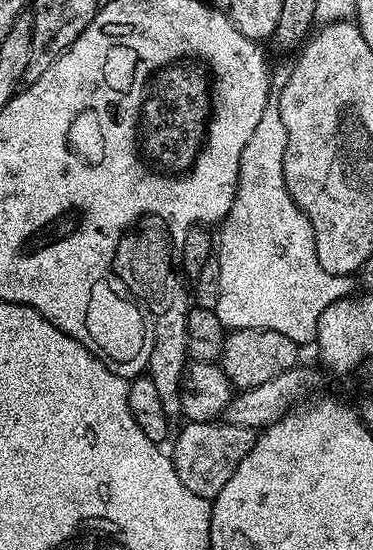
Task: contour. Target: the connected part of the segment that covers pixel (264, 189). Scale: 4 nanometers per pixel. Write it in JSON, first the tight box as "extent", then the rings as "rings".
{"extent":[215,104,355,344],"rings":[[[271,104],[265,109],[263,116],[259,116],[259,124],[251,132],[251,138],[247,140],[247,148],[243,148],[243,156],[239,160],[237,191],[228,214],[225,215],[219,226],[221,238],[219,234],[219,241],[215,246],[215,256],[219,260],[219,300],[216,313],[226,331],[270,330],[271,332],[283,332],[283,336],[287,336],[287,340],[304,344],[304,342],[312,343],[316,339],[319,316],[323,316],[323,312],[327,312],[327,308],[331,308],[331,304],[335,304],[340,298],[348,298],[354,293],[353,280],[355,278],[353,274],[332,274],[323,268],[323,264],[319,264],[319,256],[315,252],[315,232],[311,228],[311,220],[307,220],[305,213],[295,205],[291,192],[285,186],[283,156],[286,148],[287,128],[283,128],[283,116],[279,116],[279,108],[275,104]]]}

